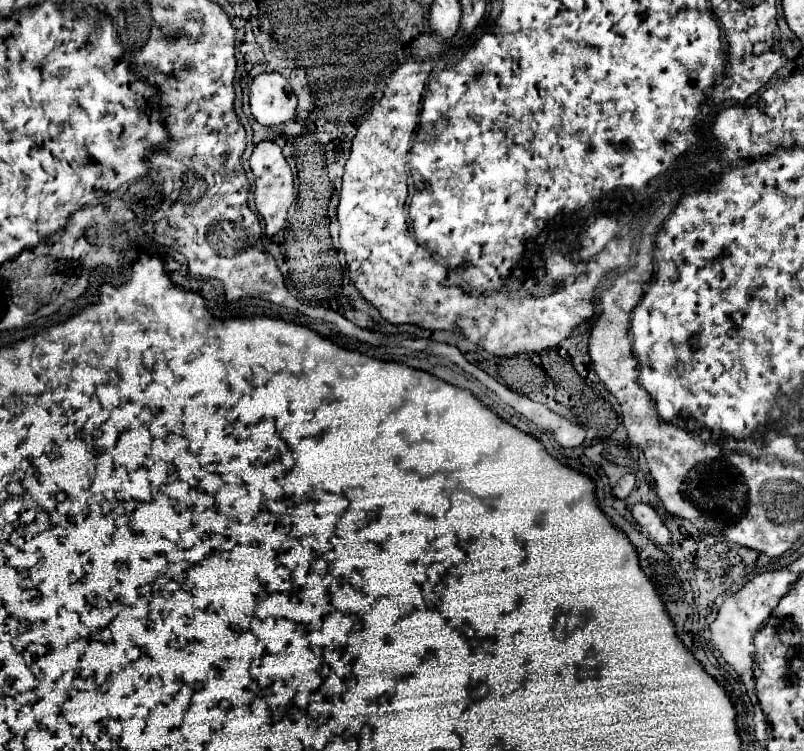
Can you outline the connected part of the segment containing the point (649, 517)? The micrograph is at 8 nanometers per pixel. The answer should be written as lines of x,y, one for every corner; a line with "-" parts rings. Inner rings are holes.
634,504
632,506
632,516
640,524
640,528
644,532
648,532
658,544
670,544
670,532
662,524
660,516
656,514
656,510
652,506
648,506
648,504

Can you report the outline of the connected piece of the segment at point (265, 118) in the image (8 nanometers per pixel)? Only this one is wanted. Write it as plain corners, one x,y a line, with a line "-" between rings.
260,74
250,84
250,110
262,126
280,126
296,118
298,100
284,76

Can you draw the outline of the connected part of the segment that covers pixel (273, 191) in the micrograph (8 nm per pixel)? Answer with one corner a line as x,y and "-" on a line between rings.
264,140
264,142
260,142
256,146
256,150
250,156
250,170
254,174
254,202
256,202
256,210
264,218
266,234
274,236
276,232
280,232
286,226
288,208
292,206
292,202
298,196
296,188
294,188
292,170
288,166
286,158
282,156
282,150
278,148
278,144
274,144
270,140

